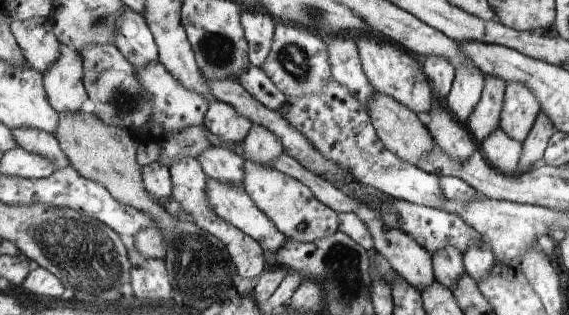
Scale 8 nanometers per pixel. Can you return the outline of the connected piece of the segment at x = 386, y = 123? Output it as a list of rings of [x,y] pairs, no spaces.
[[[374,90],[369,100],[369,110],[373,125],[384,147],[388,147],[388,150],[413,165],[417,166],[418,161],[425,154],[438,147],[427,125],[422,124],[422,120],[416,116],[416,113],[396,97]]]

